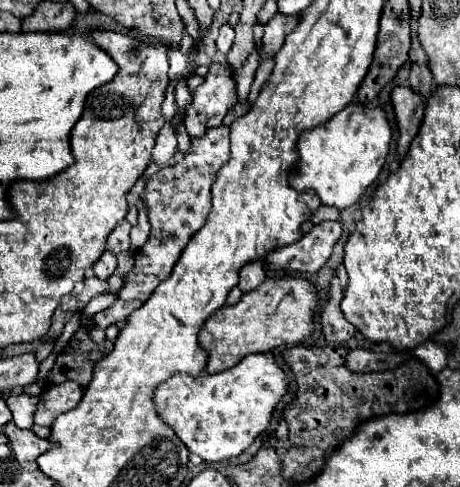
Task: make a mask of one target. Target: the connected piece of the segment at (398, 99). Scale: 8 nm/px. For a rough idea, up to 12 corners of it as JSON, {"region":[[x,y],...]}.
{"region":[[409,86],[393,88],[397,156],[403,160],[419,132],[425,102]]}

